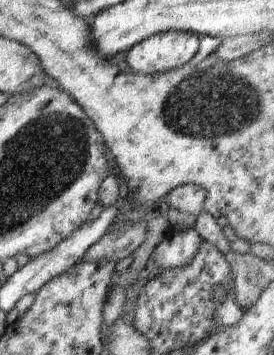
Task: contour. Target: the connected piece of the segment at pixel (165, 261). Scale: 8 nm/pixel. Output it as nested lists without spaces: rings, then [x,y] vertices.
[[[170,230],[167,238],[153,250],[155,265],[162,270],[188,266],[196,256],[203,238],[194,230]]]

